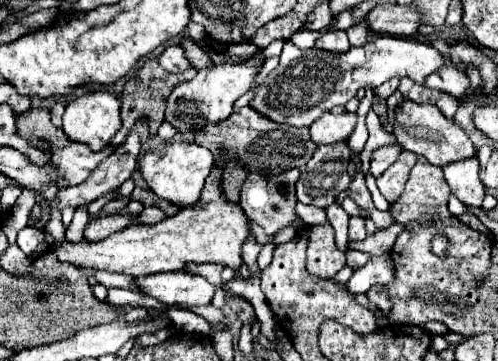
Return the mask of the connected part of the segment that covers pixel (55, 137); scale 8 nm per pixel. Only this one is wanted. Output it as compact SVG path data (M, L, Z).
M48 109L26 111L16 119L16 127L18 127L18 135L24 137L28 143L34 143L34 139L42 139L50 143L50 147L70 145L70 139L64 137L64 131L52 125Z

